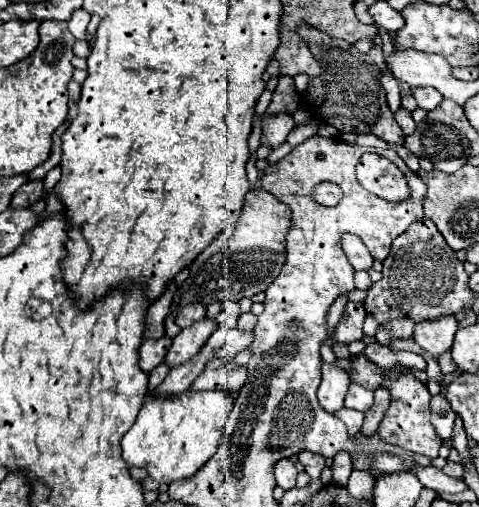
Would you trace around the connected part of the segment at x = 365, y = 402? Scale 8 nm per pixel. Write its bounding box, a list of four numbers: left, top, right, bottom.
[344,383,374,411]

